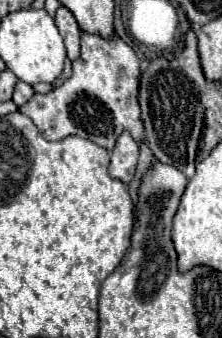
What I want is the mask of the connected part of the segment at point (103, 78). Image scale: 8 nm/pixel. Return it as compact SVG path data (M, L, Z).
M81 34L81 56L73 62L73 76L49 94L35 94L19 108L29 116L47 140L67 136L87 138L105 150L113 150L119 134L127 130L135 142L143 140L143 122L137 102L139 58L121 38L103 40L95 34Z

